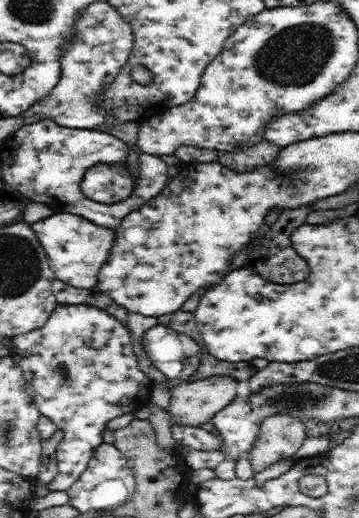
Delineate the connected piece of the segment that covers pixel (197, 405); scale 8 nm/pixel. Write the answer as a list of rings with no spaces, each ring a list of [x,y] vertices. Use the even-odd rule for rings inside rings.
[[[209,376],[205,379],[178,382],[169,388],[170,420],[178,425],[199,426],[226,408],[235,398],[238,380],[232,376]]]

